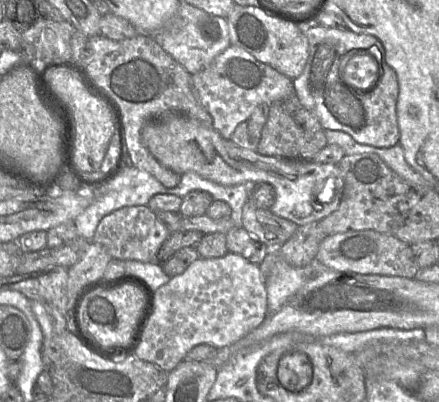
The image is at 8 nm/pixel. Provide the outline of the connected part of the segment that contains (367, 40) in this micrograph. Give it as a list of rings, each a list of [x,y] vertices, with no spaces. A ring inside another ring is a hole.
[[[316,21],[301,25],[300,28],[309,44],[309,56],[304,70],[293,80],[301,106],[313,112],[325,130],[343,131],[358,143],[373,147],[388,148],[397,145],[400,140],[396,112],[399,85],[395,71],[386,61],[382,43],[373,35],[319,26]],[[354,54],[370,54],[379,65],[379,80],[367,93],[353,92],[342,81],[343,68]]]

